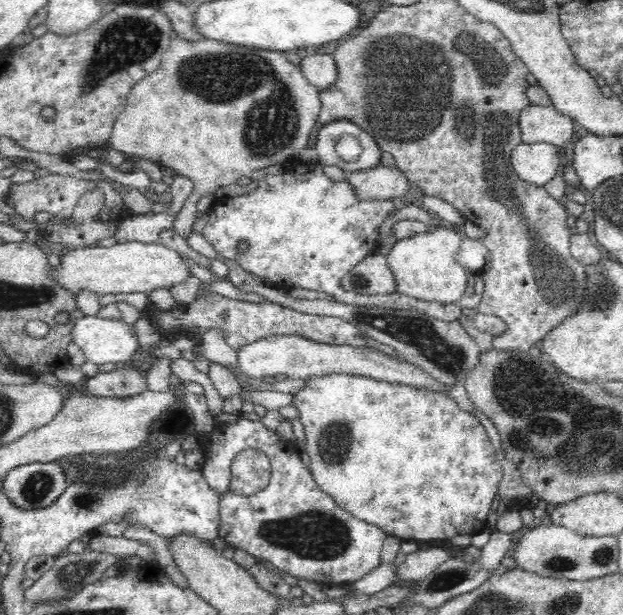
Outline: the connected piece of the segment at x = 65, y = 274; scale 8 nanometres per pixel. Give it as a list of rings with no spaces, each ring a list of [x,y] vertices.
[[[131,241],[116,243],[111,247],[83,247],[67,250],[62,264],[52,270],[57,284],[74,294],[80,290],[102,294],[130,294],[130,292],[148,293],[156,288],[169,288],[192,275],[177,251],[160,242],[142,243]]]

